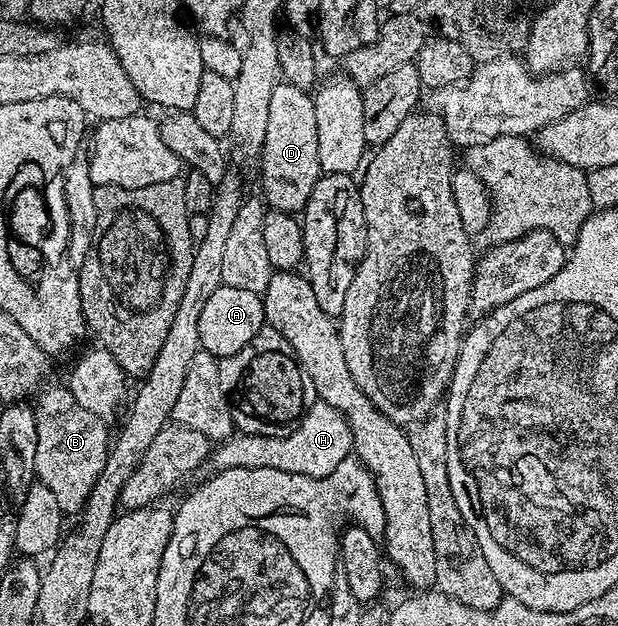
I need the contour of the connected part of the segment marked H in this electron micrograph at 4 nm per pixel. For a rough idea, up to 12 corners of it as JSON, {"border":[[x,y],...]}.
{"border":[[322,401],[285,437],[236,433],[212,472],[281,469],[326,481],[352,454],[343,412]]}

